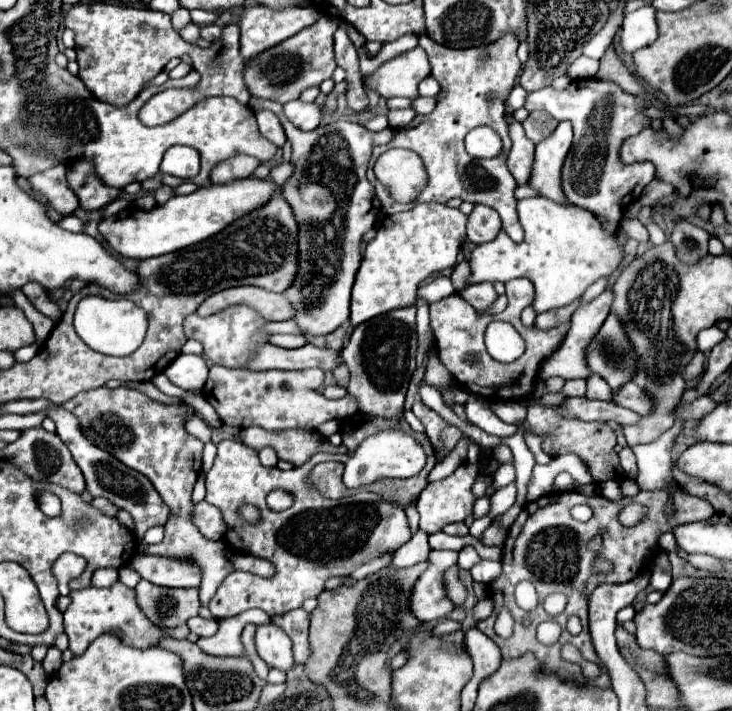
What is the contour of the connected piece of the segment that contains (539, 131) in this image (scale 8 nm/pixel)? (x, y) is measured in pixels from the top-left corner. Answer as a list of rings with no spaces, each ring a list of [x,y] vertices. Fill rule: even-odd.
[[[534,111],[522,125],[524,125],[526,137],[534,143],[540,143],[542,139],[546,139],[554,133],[554,129],[558,127],[558,121],[546,111]]]

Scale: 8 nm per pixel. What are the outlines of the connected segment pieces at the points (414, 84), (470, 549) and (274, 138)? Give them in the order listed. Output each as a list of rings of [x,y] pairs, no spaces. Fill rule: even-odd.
[[[422,47],[406,51],[364,79],[364,83],[382,97],[418,97],[418,83],[430,75],[430,63]]]
[[[465,546],[459,551],[457,564],[462,569],[471,569],[475,564],[479,563],[481,558],[475,558],[477,552],[473,546]]]
[[[260,109],[256,111],[256,119],[258,119],[258,127],[260,127],[260,133],[270,139],[272,143],[276,143],[278,147],[282,147],[286,143],[286,137],[284,137],[284,129],[280,125],[280,119],[268,111],[268,109]]]

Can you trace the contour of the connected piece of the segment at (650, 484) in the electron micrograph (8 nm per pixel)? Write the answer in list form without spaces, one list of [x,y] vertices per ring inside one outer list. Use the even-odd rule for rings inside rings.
[[[678,419],[672,429],[668,429],[664,435],[660,435],[654,443],[632,447],[636,459],[638,459],[638,487],[642,491],[654,491],[660,487],[672,484],[672,447],[676,437],[680,435],[684,427],[684,419]]]

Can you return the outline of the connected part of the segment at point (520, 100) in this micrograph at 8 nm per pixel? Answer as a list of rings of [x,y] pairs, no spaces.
[[[516,85],[507,99],[507,113],[512,114],[515,110],[522,108],[527,94],[528,93],[525,89],[523,89],[520,85]]]

